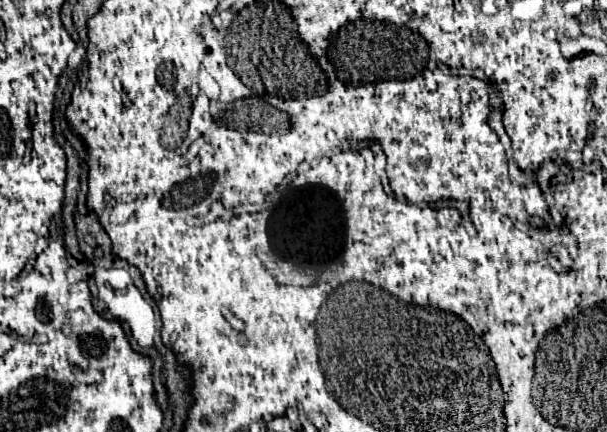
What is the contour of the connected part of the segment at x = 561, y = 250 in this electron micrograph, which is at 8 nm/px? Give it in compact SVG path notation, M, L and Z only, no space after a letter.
M555 244L550 249L550 254L560 259L561 264L568 270L572 269L573 260L569 256L568 250L563 244Z

